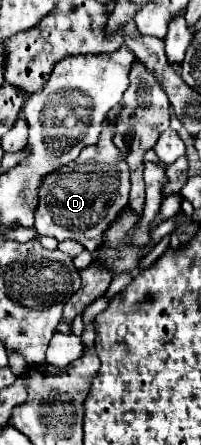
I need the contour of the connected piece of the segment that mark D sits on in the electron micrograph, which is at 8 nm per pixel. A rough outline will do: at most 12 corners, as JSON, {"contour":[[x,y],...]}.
{"contour":[[99,142],[41,178],[35,230],[91,254],[129,202],[129,168]]}

